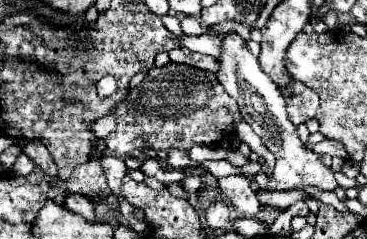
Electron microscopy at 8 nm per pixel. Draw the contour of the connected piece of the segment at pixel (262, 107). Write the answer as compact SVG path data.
M230 33L224 41L224 51L220 57L218 81L226 89L230 97L236 99L240 107L240 115L254 129L254 133L262 139L264 147L276 157L274 171L268 177L268 191L294 191L302 187L318 187L320 191L336 191L338 183L330 167L326 167L320 155L312 153L298 137L296 125L288 119L286 101L278 85L262 73L258 59L246 49L244 39L236 33Z

